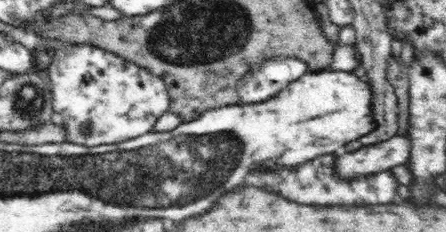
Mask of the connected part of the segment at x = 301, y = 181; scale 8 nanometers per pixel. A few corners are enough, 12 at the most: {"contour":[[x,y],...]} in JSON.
{"contour":[[336,156],[248,183],[304,205],[392,203],[398,180],[340,180]]}

